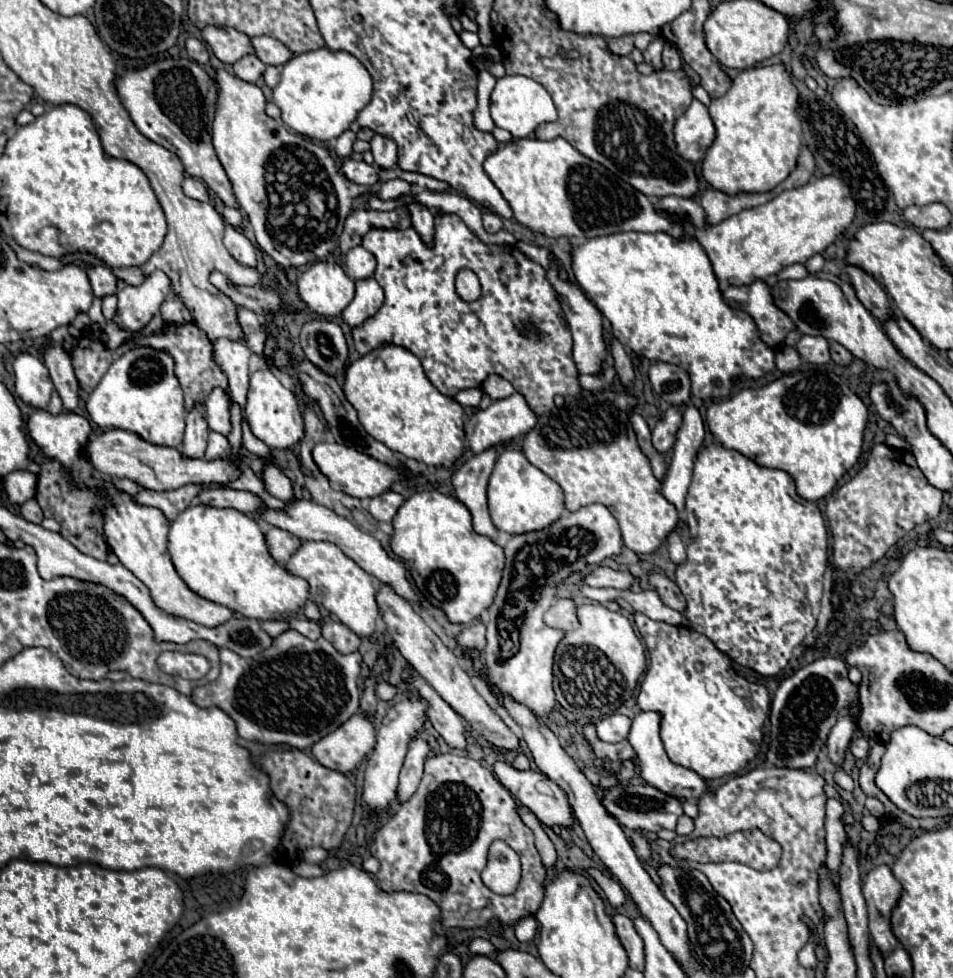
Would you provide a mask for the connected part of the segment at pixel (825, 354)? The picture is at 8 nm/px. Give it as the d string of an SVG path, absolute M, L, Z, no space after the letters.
M801 336L797 342L797 352L809 364L827 364L829 362L829 344L821 336Z

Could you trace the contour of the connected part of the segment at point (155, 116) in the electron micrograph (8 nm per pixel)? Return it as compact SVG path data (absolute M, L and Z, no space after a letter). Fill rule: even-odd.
M163 58L143 68L125 68L115 80L115 90L143 136L175 152L189 176L203 180L225 206L237 206L231 182L213 150L211 124L217 110L217 82L189 58Z

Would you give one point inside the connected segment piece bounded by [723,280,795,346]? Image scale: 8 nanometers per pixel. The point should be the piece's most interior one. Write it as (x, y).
(756, 299)

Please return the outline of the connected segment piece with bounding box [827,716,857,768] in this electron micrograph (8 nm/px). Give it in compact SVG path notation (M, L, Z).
M841 716L837 720L837 724L835 724L835 728L829 734L829 740L827 740L827 756L839 768L845 762L845 750L849 748L849 742L853 738L855 728L857 726L855 726L855 722L849 716Z

